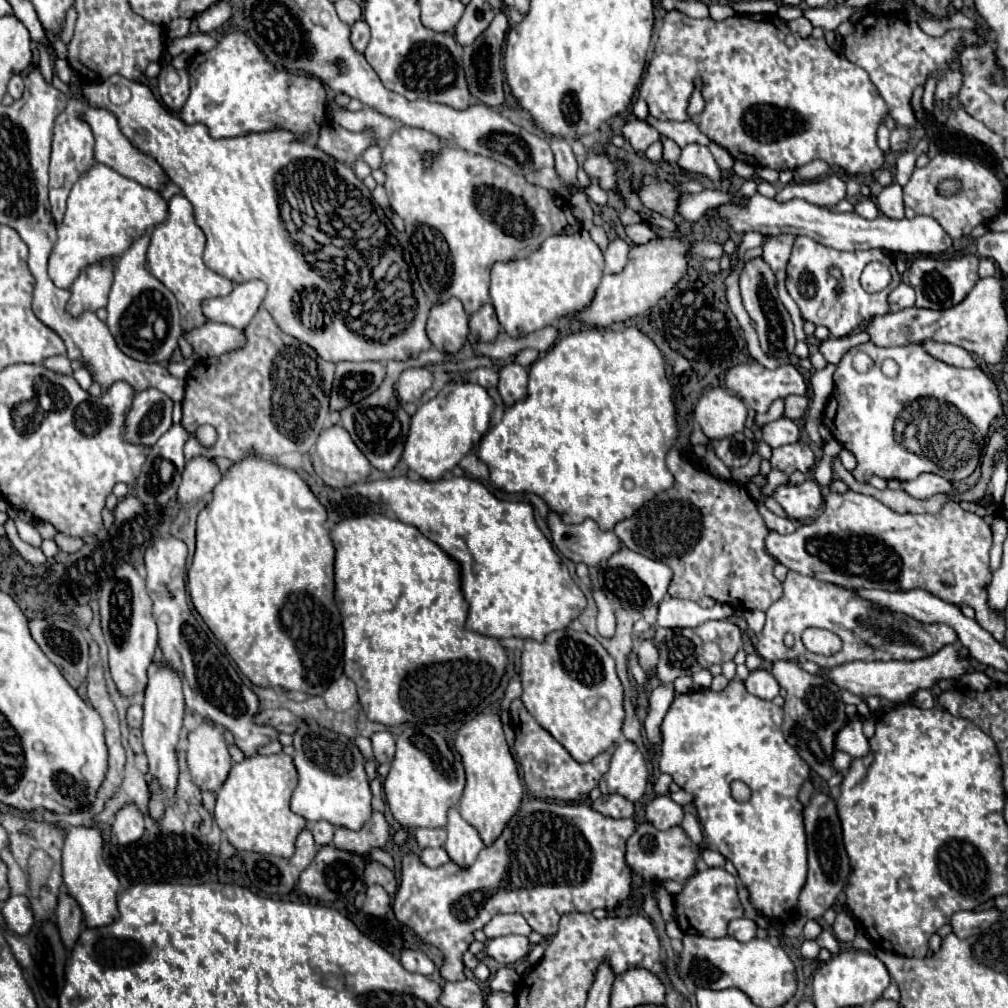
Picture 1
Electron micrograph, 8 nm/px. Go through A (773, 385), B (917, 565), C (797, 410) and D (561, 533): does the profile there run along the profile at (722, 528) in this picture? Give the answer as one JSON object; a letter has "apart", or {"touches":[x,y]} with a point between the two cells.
{"A":"apart","B":{"touches":[766,548]},"C":"apart","D":{"touches":[617,536]}}

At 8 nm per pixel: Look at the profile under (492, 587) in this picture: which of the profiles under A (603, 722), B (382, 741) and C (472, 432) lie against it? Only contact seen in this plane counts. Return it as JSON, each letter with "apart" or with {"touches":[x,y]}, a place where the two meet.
{"A":{"touches":[545,635]},"B":"apart","C":{"touches":[434,479]}}

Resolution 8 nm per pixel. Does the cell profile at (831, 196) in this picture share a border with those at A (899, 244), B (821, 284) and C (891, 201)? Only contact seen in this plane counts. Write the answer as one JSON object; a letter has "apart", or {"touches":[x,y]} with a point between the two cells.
{"A":{"touches":[803,199]},"B":"apart","C":"apart"}

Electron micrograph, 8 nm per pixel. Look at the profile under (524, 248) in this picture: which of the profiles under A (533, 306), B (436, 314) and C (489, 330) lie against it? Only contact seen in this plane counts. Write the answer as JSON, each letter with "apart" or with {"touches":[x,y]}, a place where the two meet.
{"A":{"touches":[523,257]},"B":{"touches":[454,297]},"C":{"touches":[479,307]}}

